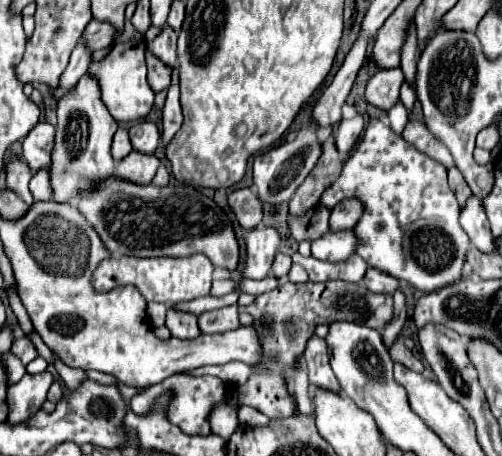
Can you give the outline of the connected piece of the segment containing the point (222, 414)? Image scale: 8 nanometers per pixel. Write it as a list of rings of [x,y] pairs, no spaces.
[[[229,404],[215,406],[215,410],[211,412],[211,430],[217,436],[229,440],[233,430],[237,430],[237,426],[239,426],[239,418],[235,412],[237,412],[237,408],[229,406]]]

